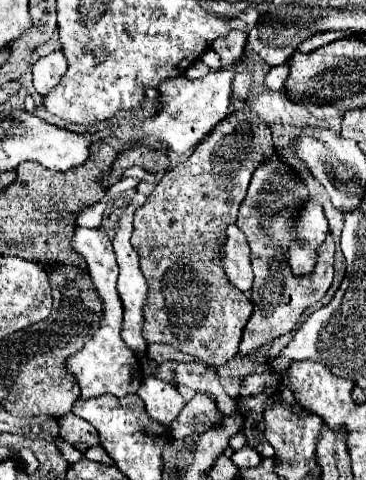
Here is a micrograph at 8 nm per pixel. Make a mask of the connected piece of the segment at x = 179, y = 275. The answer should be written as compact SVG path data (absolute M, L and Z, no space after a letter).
M246 101L248 111L230 113L230 117L218 123L188 159L174 169L168 169L154 193L148 195L146 203L134 213L132 247L140 255L140 269L150 287L142 329L146 345L168 343L174 349L196 355L212 365L224 365L238 353L242 331L254 311L250 299L226 279L220 251L226 243L226 227L236 223L254 169L272 153L270 125L262 121L250 105L252 101Z

